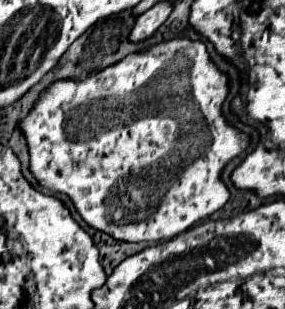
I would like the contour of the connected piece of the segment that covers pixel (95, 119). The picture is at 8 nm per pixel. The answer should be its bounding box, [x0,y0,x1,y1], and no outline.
[19,38,249,242]

